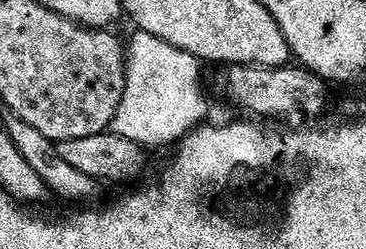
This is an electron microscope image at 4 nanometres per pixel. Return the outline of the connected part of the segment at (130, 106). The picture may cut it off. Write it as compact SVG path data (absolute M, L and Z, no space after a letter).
M140 30L134 33L134 36L127 40L126 90L109 130L117 137L130 139L131 142L149 150L169 144L176 145L196 131L206 121L204 119L209 112L205 92L201 89L202 61L187 54L187 50L171 46L171 42L163 42L163 38L155 38L155 34Z

